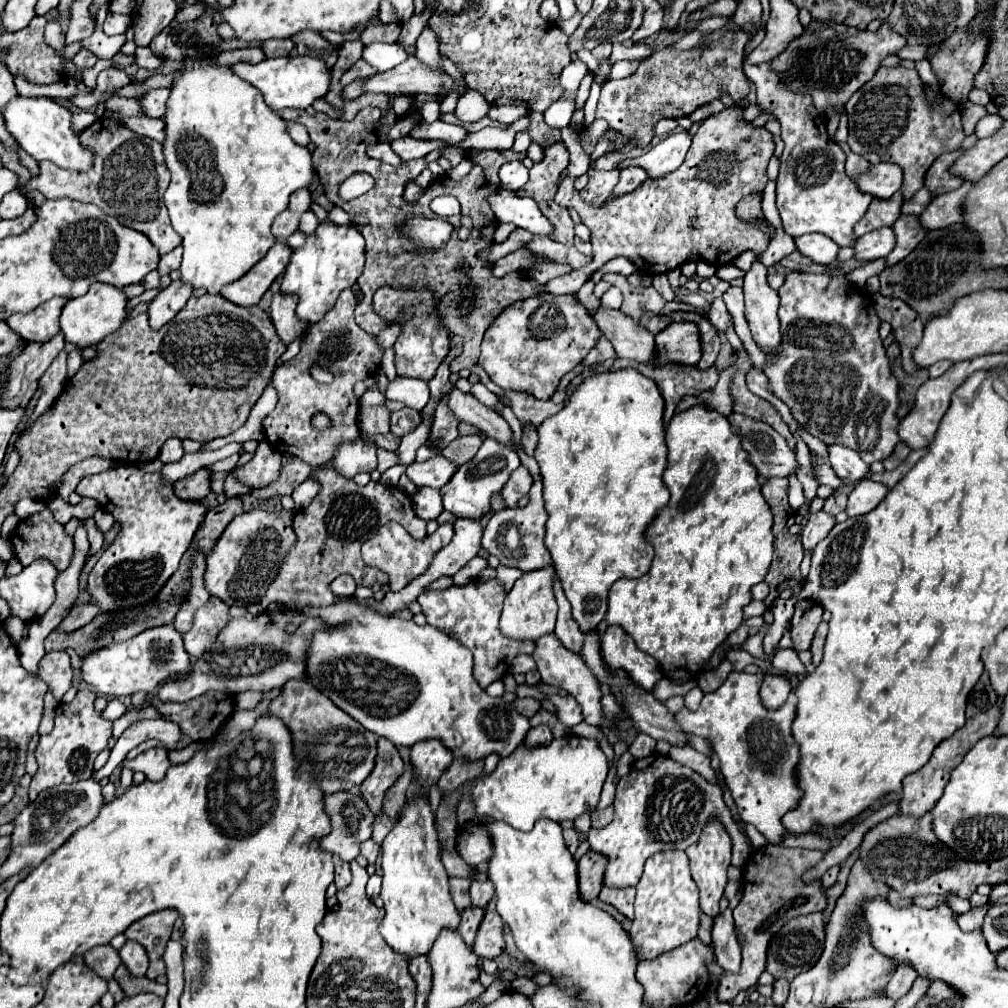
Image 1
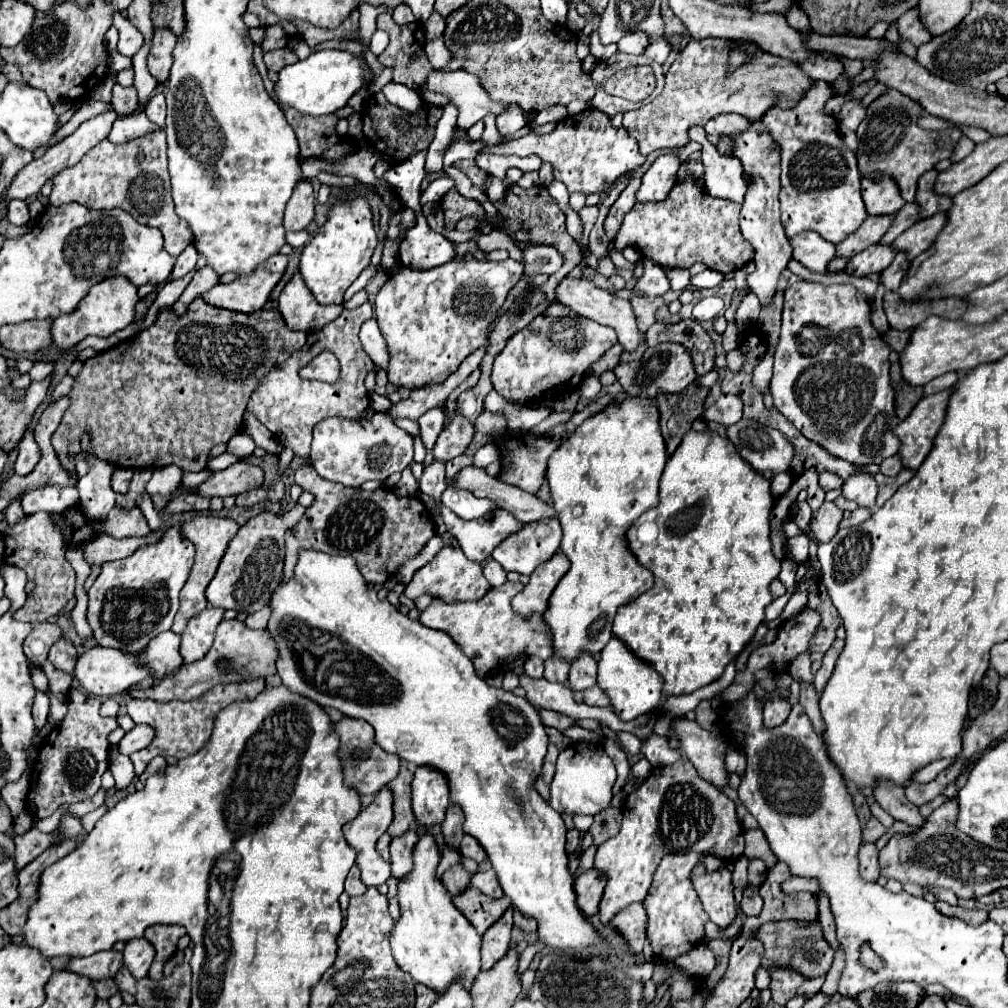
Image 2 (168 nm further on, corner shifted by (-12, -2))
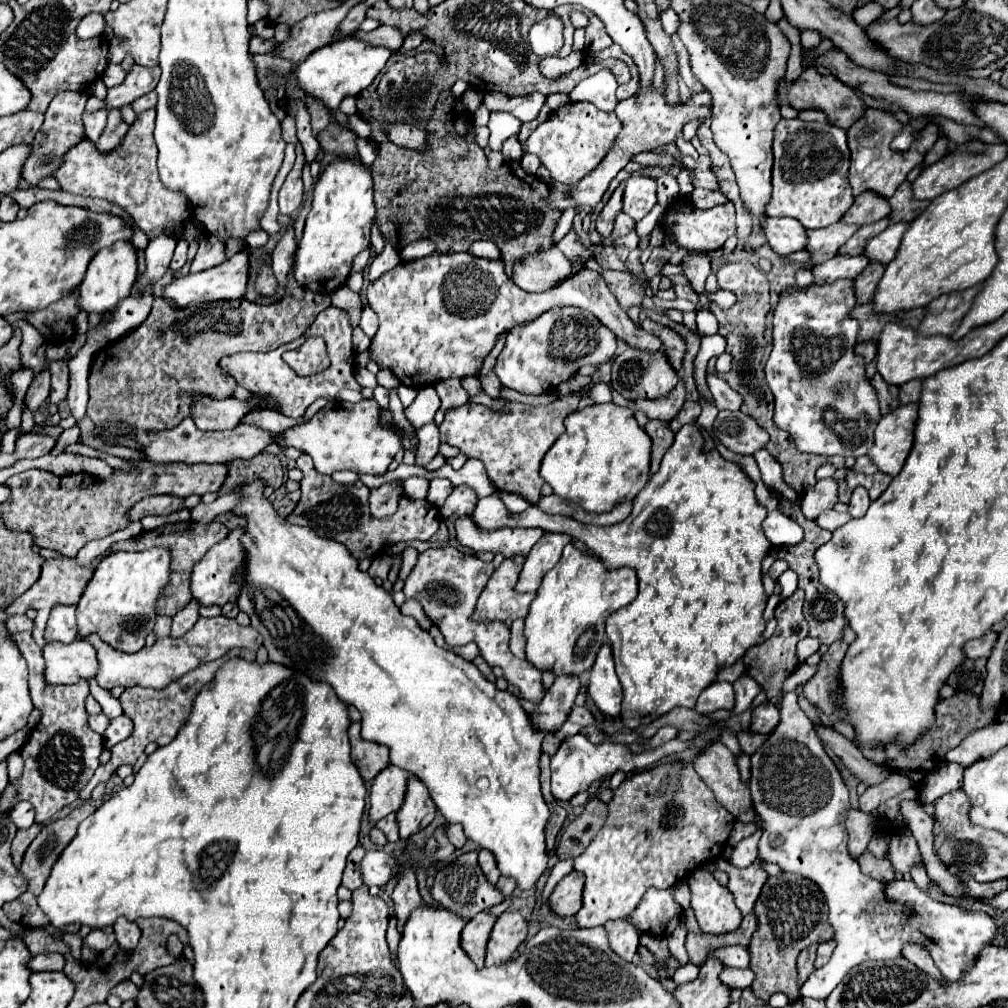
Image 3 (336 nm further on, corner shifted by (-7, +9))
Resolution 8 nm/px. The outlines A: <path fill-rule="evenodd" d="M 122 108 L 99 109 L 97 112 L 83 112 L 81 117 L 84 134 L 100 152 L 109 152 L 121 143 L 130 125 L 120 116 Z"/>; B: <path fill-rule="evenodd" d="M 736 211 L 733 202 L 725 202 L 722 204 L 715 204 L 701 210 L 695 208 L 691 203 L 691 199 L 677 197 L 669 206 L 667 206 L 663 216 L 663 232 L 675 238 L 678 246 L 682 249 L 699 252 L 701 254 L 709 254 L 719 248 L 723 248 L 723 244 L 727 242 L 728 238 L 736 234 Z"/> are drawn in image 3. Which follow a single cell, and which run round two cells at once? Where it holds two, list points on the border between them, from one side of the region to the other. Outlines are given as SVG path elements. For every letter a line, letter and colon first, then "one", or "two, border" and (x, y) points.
A: two, border (108, 110), (106, 126), (96, 142)
B: one

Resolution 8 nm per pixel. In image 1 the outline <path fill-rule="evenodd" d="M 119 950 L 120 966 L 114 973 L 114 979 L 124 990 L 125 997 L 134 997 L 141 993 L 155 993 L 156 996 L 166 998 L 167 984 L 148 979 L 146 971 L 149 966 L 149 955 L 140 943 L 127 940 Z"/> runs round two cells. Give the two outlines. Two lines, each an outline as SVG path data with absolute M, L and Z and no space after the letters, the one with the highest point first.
M127 940L119 950L121 962L133 977L145 977L149 966L149 955L140 943Z
M120 964L113 977L124 990L125 997L134 997L141 993L155 993L156 996L166 998L167 984L148 979L148 977L133 977L123 964Z

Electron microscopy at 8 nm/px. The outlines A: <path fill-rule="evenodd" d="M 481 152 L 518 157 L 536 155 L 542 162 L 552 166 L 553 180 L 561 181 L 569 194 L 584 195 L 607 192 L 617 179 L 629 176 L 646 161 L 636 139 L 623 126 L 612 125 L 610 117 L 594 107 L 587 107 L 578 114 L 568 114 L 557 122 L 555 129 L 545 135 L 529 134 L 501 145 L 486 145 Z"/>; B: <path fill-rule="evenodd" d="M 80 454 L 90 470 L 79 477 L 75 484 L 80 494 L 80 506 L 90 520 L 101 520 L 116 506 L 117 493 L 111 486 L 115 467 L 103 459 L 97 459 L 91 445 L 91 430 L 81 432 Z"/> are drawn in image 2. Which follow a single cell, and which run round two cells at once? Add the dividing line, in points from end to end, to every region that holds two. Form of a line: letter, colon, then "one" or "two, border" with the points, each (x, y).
A: one
B: one

